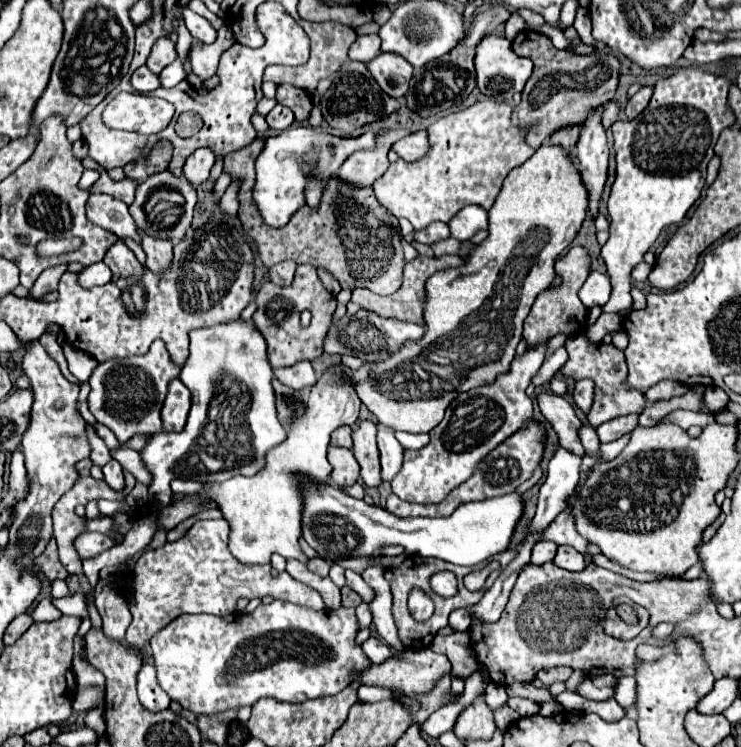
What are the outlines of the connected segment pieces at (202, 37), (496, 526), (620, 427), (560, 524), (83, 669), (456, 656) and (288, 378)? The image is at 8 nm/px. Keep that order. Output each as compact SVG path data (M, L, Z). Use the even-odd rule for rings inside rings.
M188 7L182 9L182 15L184 15L186 27L188 27L188 31L192 33L194 39L198 39L202 43L214 43L216 41L216 29L204 17L200 17L198 13L190 11Z
M306 485L304 501L304 539L328 559L372 557L384 545L402 545L408 555L434 557L454 565L478 565L488 557L506 551L524 511L524 497L520 493L464 503L450 517L440 519L398 519L382 507L348 497L342 489L330 485Z
M638 415L616 417L616 419L612 419L612 421L602 423L600 427L596 427L596 433L600 437L600 443L610 443L610 441L616 441L622 435L630 433L636 425L638 425Z
M564 509L556 517L556 521L550 525L550 529L546 529L546 533L542 533L542 539L554 541L556 545L570 545L576 551L580 551L586 561L592 561L592 555L588 555L588 545L590 543L576 531L572 509Z
M76 635L76 639L74 639L72 669L74 669L74 675L76 675L78 687L82 687L82 685L104 685L104 675L102 675L96 667L92 667L92 665L88 663L84 649L86 649L84 639Z
M452 633L448 637L436 635L434 641L430 643L430 649L436 653L442 653L448 657L452 665L452 677L468 679L476 669L478 661L470 657L470 635L468 633Z
M300 361L284 369L274 369L274 377L296 391L304 387L312 387L316 383L316 375L314 375L314 369L310 367L310 361Z

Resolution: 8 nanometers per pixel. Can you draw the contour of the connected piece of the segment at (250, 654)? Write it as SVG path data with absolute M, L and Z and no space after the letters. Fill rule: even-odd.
M272 601L270 605L258 605L256 611L248 615L182 615L166 629L158 631L150 639L150 645L162 689L184 709L196 715L210 715L226 709L254 705L254 701L262 697L274 697L286 703L302 703L306 699L340 693L354 681L354 673L366 671L372 663L356 643L358 631L360 625L356 621L354 609L338 607L314 611L288 601Z

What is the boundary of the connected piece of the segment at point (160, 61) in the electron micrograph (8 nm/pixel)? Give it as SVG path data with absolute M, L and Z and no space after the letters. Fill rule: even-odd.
M160 37L160 39L154 43L152 53L150 53L146 65L148 65L150 71L160 73L160 71L162 71L166 65L170 65L176 57L178 57L178 55L176 55L174 43L172 43L168 37Z

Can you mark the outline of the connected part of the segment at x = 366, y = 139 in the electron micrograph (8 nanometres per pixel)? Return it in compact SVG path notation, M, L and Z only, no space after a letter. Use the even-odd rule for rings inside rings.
M290 127L282 131L278 137L270 137L264 145L264 151L260 153L256 161L256 187L254 187L254 201L262 213L262 219L270 227L282 227L290 217L306 203L304 199L304 187L306 187L306 175L302 173L300 165L308 163L316 167L316 177L322 181L322 185L328 181L330 175L334 175L344 159L358 151L374 145L374 133L368 131L362 137L356 139L340 139L334 135L328 135L314 127Z

